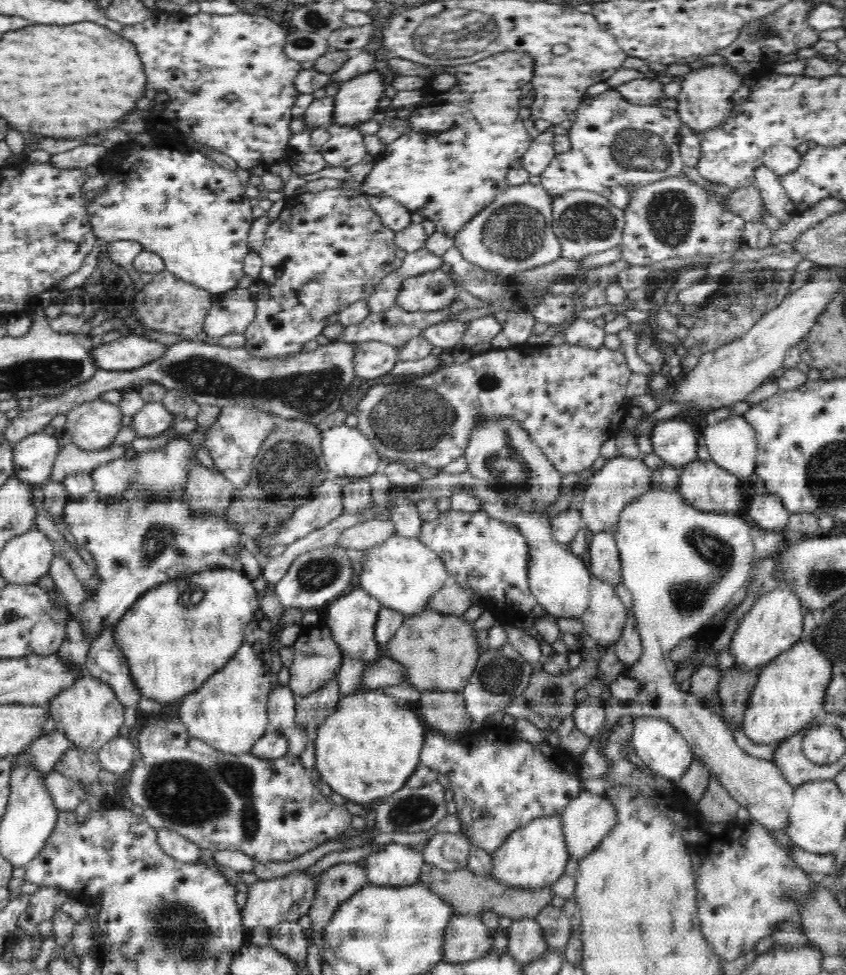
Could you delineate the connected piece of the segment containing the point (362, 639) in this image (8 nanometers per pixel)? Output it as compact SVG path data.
M361 588L340 596L322 610L324 626L330 629L343 657L358 658L370 663L378 660L382 646L376 642L374 628L382 607L378 600Z

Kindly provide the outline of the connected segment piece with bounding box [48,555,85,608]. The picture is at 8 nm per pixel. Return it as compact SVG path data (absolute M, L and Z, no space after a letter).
M55 555L48 572L70 607L76 608L85 601L83 584L76 578L74 569L62 555Z

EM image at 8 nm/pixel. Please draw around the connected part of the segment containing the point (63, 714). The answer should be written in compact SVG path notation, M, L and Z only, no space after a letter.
M87 673L78 676L72 686L59 692L48 706L50 730L60 732L83 751L97 754L110 740L120 736L123 728L125 708L116 693L99 678Z

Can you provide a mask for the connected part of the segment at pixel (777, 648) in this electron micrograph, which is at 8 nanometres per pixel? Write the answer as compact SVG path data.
M780 586L760 596L752 608L743 616L729 644L729 653L734 657L734 667L750 670L766 665L781 651L790 650L802 638L802 620L805 610L800 597L786 586Z

